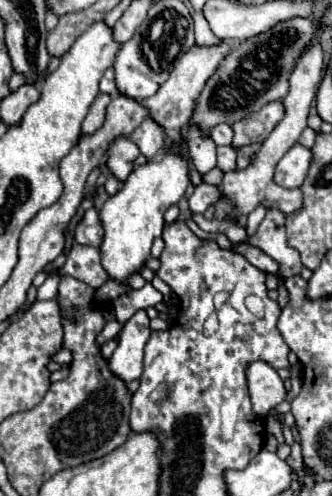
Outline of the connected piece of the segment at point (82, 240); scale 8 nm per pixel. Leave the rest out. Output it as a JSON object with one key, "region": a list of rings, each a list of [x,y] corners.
{"region":[[[90,208],[84,212],[84,218],[78,222],[74,230],[74,242],[82,246],[100,248],[102,238],[104,238],[104,228],[100,226],[100,212],[96,208]]]}

